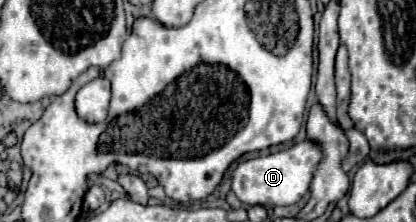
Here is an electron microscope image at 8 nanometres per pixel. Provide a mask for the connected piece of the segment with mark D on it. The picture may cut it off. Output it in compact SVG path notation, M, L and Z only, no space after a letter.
M310 138L280 150L276 154L268 156L258 156L252 160L246 160L238 164L232 176L232 192L248 206L258 206L258 204L272 204L272 206L290 206L296 204L308 190L312 182L312 174L316 166L322 162L324 152L316 142Z

